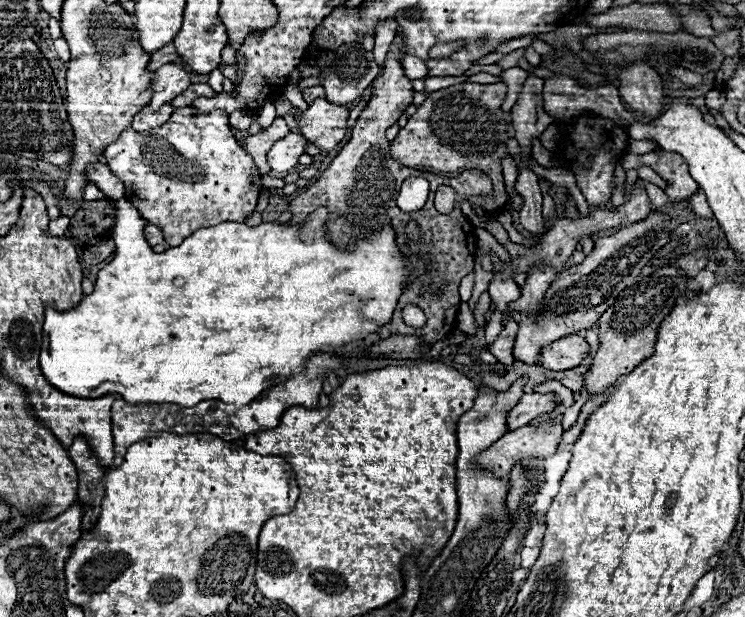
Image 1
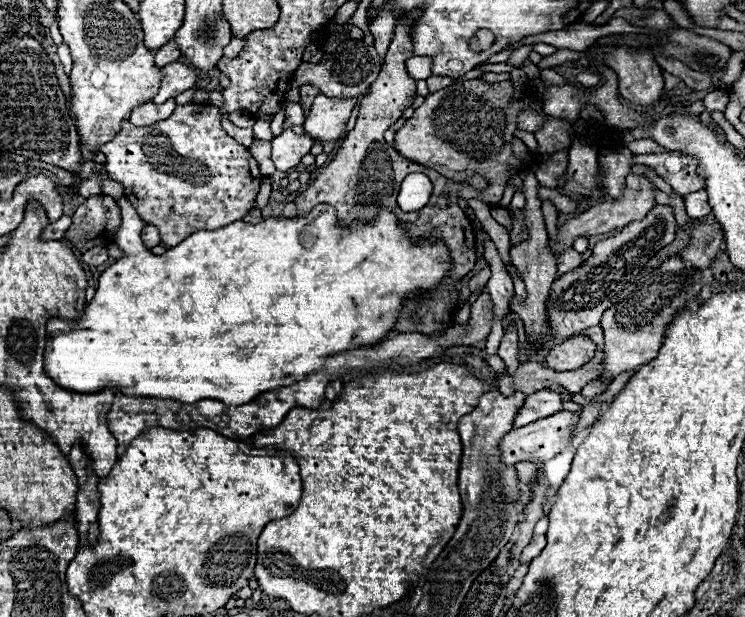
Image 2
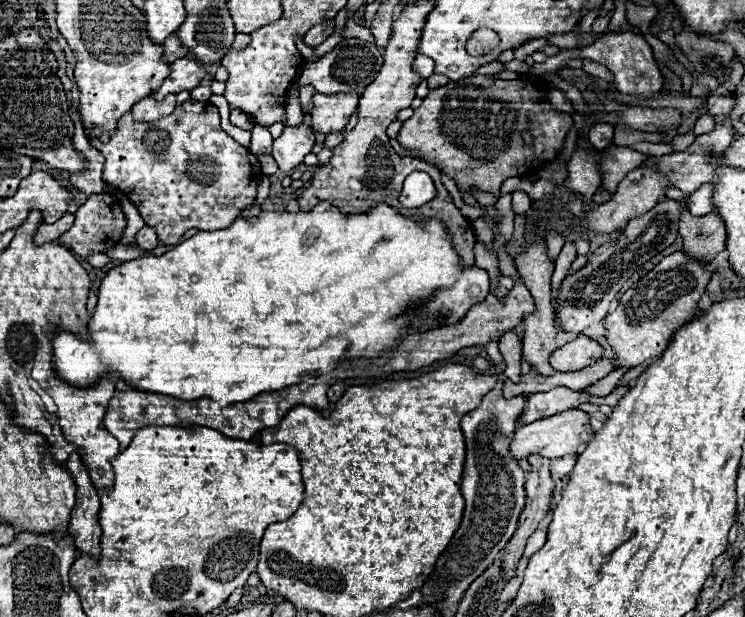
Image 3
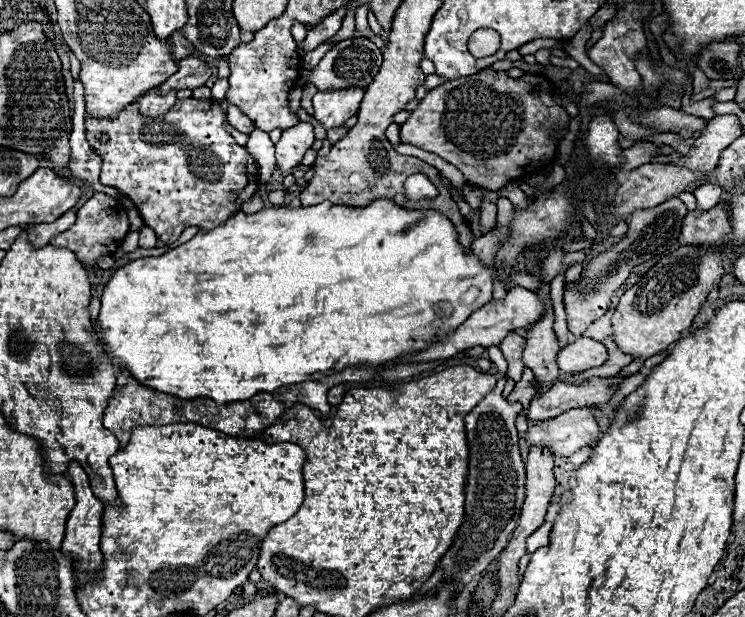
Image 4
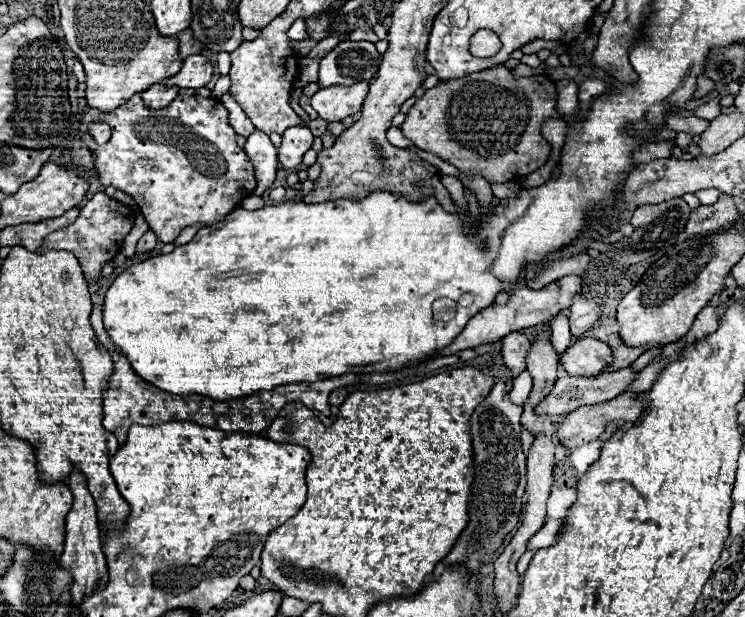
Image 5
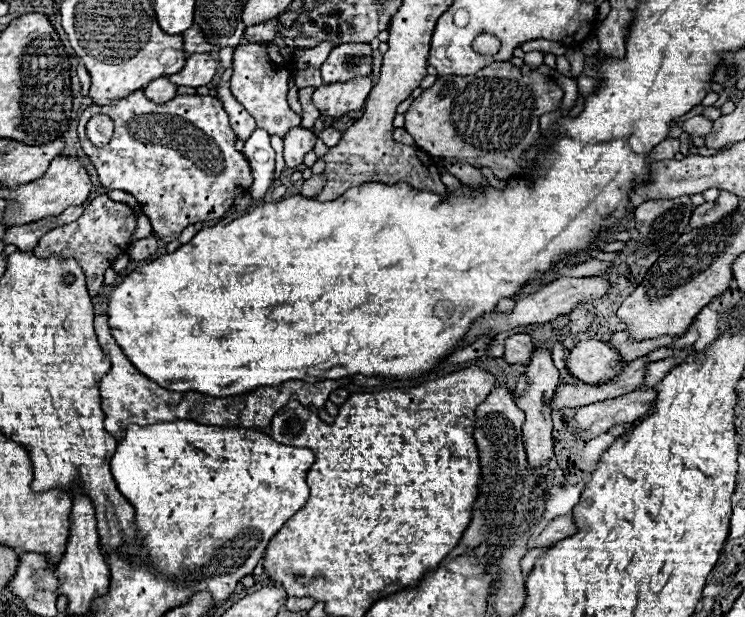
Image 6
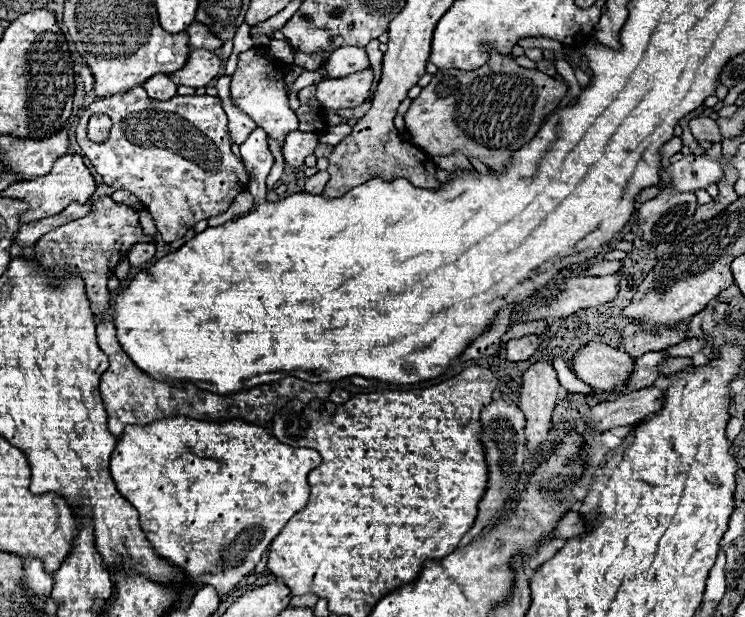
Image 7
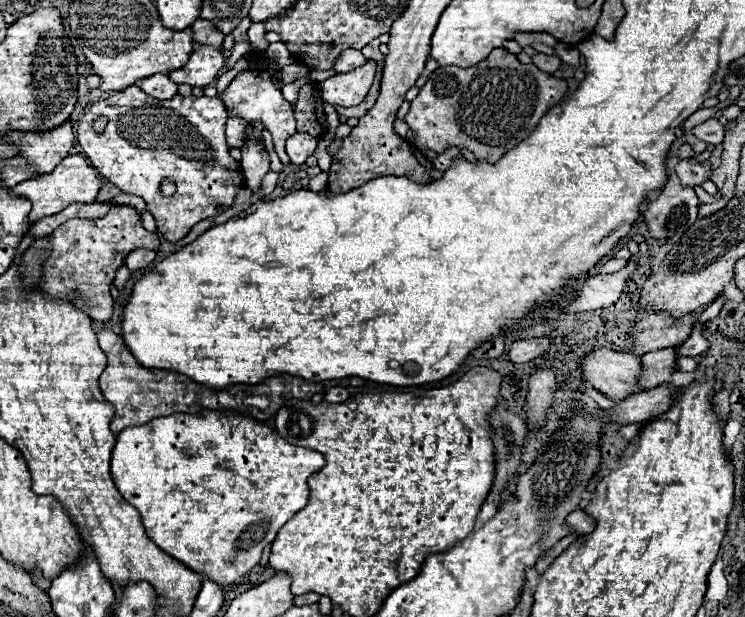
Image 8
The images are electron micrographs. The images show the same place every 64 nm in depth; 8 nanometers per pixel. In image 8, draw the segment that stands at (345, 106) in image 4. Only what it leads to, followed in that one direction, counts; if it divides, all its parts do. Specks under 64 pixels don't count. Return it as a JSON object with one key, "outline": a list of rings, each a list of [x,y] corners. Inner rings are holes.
{"outline":[[[368,60],[364,66],[360,66],[352,72],[336,74],[336,76],[320,82],[322,98],[334,106],[346,106],[346,108],[356,106],[366,98],[370,86],[372,86],[374,74],[376,74],[374,60]]]}

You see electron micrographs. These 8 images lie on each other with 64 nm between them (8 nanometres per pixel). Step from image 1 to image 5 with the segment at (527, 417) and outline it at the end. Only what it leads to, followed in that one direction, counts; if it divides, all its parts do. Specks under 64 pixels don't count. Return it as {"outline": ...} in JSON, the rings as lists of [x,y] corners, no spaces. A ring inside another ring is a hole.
{"outline":[[[632,366],[596,378],[560,374],[550,396],[546,396],[546,400],[536,406],[536,412],[544,416],[562,416],[566,412],[572,412],[580,404],[598,404],[602,400],[610,400],[610,396],[620,396],[622,392],[626,392],[636,376],[638,374]]]}

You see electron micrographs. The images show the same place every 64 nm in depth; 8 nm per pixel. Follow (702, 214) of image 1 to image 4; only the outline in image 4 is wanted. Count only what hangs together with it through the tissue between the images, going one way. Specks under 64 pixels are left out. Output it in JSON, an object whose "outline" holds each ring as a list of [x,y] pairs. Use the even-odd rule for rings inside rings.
{"outline":[[[712,184],[698,186],[694,190],[694,196],[698,200],[698,210],[706,210],[706,208],[712,208],[714,204],[718,204],[720,202],[720,194],[722,194],[722,190],[718,186],[712,186]]]}

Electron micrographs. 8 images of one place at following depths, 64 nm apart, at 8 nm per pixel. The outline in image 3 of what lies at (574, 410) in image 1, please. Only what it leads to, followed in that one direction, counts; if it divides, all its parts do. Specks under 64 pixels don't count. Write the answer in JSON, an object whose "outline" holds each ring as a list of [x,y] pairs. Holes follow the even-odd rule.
{"outline":[[[618,368],[611,372],[608,376],[596,381],[590,385],[586,392],[593,396],[604,397],[610,394],[616,387],[619,380],[628,372],[628,368]]]}

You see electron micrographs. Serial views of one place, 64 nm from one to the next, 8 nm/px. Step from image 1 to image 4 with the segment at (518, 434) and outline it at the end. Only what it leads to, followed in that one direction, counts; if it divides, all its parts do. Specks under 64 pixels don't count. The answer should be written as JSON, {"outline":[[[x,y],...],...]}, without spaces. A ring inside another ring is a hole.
{"outline":[[[590,406],[572,408],[540,426],[528,428],[526,438],[530,446],[542,446],[550,448],[552,454],[570,456],[582,446],[592,446],[594,440],[598,440],[600,428],[594,414],[596,410]]]}

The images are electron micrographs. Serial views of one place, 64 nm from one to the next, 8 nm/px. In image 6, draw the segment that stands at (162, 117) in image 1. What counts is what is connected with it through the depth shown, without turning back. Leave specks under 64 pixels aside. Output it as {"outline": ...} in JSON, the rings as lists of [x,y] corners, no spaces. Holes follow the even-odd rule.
{"outline":[[[154,78],[146,88],[144,94],[148,100],[156,102],[156,104],[164,104],[168,100],[172,100],[176,96],[176,84],[170,84],[168,78]]]}

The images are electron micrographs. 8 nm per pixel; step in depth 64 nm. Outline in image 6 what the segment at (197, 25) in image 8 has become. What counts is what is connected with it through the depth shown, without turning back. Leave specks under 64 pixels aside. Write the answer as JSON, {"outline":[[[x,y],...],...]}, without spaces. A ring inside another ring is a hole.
{"outline":[[[196,24],[190,26],[182,36],[184,36],[184,52],[186,54],[192,54],[192,52],[210,52],[214,48],[214,44],[210,44],[204,38],[202,30],[198,30]]]}

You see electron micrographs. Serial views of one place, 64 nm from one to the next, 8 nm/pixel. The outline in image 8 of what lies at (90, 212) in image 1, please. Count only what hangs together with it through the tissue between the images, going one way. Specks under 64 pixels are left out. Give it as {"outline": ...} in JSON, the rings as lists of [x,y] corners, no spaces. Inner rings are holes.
{"outline":[[[112,206],[100,220],[74,218],[56,228],[50,236],[52,258],[44,268],[42,290],[56,300],[70,300],[74,308],[86,310],[90,320],[98,324],[106,324],[112,318],[114,300],[110,296],[110,286],[126,256],[138,248],[148,248],[154,252],[160,250],[158,234],[144,230],[140,214],[130,206]]]}

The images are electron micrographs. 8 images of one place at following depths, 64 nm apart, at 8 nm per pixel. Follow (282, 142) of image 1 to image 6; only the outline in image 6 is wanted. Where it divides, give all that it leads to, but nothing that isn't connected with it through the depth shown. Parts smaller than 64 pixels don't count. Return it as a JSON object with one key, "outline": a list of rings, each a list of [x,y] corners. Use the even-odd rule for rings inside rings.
{"outline":[[[292,128],[286,136],[284,136],[284,160],[288,168],[296,168],[302,164],[304,156],[314,148],[318,136],[310,130],[302,130],[302,128]]]}

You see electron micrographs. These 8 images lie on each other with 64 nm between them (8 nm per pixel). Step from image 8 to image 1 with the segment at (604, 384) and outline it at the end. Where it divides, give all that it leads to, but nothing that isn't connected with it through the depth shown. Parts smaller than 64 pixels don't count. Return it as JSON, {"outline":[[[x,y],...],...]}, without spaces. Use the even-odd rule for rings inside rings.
{"outline":[[[572,334],[544,346],[540,360],[542,366],[548,370],[562,370],[562,368],[580,366],[588,358],[588,354],[590,354],[588,342],[582,336]]]}

